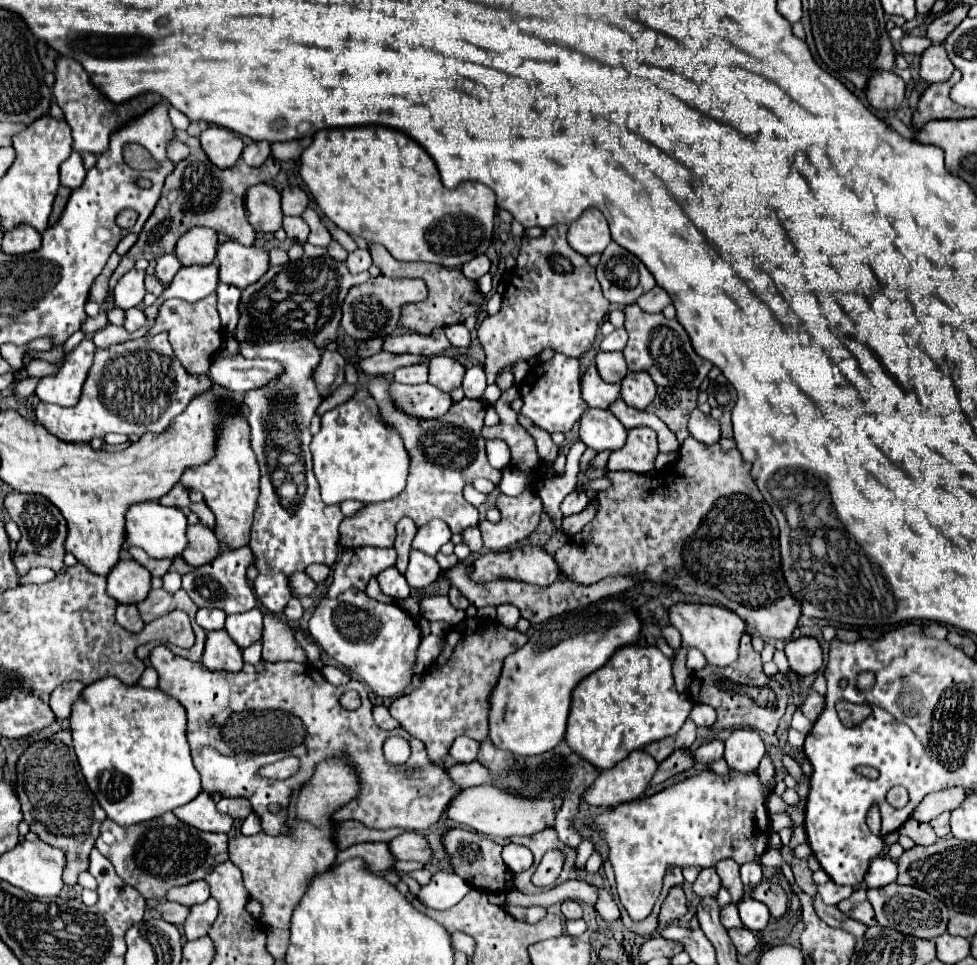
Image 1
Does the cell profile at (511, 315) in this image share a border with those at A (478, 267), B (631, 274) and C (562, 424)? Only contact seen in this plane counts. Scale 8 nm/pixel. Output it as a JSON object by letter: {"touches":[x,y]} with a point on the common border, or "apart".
{"A":"apart","B":{"touches":[601,289]},"C":{"touches":[566,354]}}

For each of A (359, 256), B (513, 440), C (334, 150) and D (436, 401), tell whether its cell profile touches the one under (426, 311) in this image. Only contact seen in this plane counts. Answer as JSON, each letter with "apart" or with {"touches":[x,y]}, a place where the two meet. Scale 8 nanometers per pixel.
{"A":{"touches":[370,255]},"B":"apart","C":{"touches":[412,261]},"D":"apart"}

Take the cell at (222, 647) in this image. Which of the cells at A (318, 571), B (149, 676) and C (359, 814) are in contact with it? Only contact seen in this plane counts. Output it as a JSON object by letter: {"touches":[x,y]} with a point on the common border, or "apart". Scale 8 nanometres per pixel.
{"A":"apart","B":"apart","C":{"touches":[221,670]}}

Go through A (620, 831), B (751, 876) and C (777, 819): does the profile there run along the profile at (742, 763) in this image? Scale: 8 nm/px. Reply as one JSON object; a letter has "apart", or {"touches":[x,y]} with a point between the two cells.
{"A":{"touches":[740,771]},"B":"apart","C":"apart"}

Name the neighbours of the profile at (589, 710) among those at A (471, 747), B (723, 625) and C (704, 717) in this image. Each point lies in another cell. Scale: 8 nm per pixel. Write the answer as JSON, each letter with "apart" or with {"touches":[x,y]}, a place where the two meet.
{"A":"apart","B":{"touches":[674,681]},"C":{"touches":[690,710]}}

